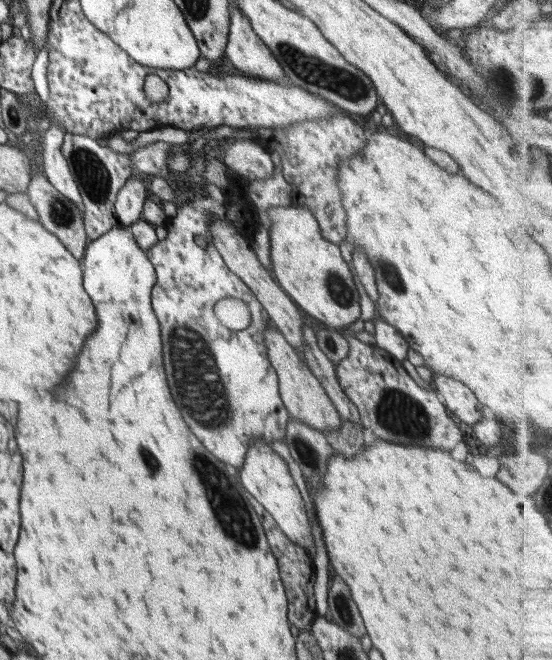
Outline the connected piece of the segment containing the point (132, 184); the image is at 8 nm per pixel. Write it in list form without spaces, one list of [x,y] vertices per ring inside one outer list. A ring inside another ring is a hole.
[[[128,180],[120,189],[114,203],[114,212],[120,224],[130,226],[139,221],[146,202],[146,188],[140,180]]]

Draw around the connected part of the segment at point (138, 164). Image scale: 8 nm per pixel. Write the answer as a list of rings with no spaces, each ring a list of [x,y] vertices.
[[[154,142],[148,144],[144,148],[138,149],[136,152],[129,154],[131,158],[130,168],[135,168],[141,173],[168,179],[169,167],[167,166],[168,152],[172,148],[172,144],[168,142]]]

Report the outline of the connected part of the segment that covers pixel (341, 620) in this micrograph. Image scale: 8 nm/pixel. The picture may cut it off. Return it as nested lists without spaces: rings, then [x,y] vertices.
[[[334,578],[327,594],[328,612],[332,622],[348,630],[352,636],[364,636],[366,628],[360,618],[356,602],[348,598],[348,584],[342,578]]]

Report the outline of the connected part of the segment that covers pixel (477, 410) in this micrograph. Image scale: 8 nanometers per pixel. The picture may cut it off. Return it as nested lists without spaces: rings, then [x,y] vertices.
[[[434,375],[434,386],[444,406],[466,424],[476,424],[484,416],[484,406],[463,382],[444,376]]]

